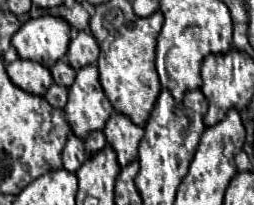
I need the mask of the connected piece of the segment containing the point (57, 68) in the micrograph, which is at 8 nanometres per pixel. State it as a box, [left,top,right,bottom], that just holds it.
[51,60,75,86]

